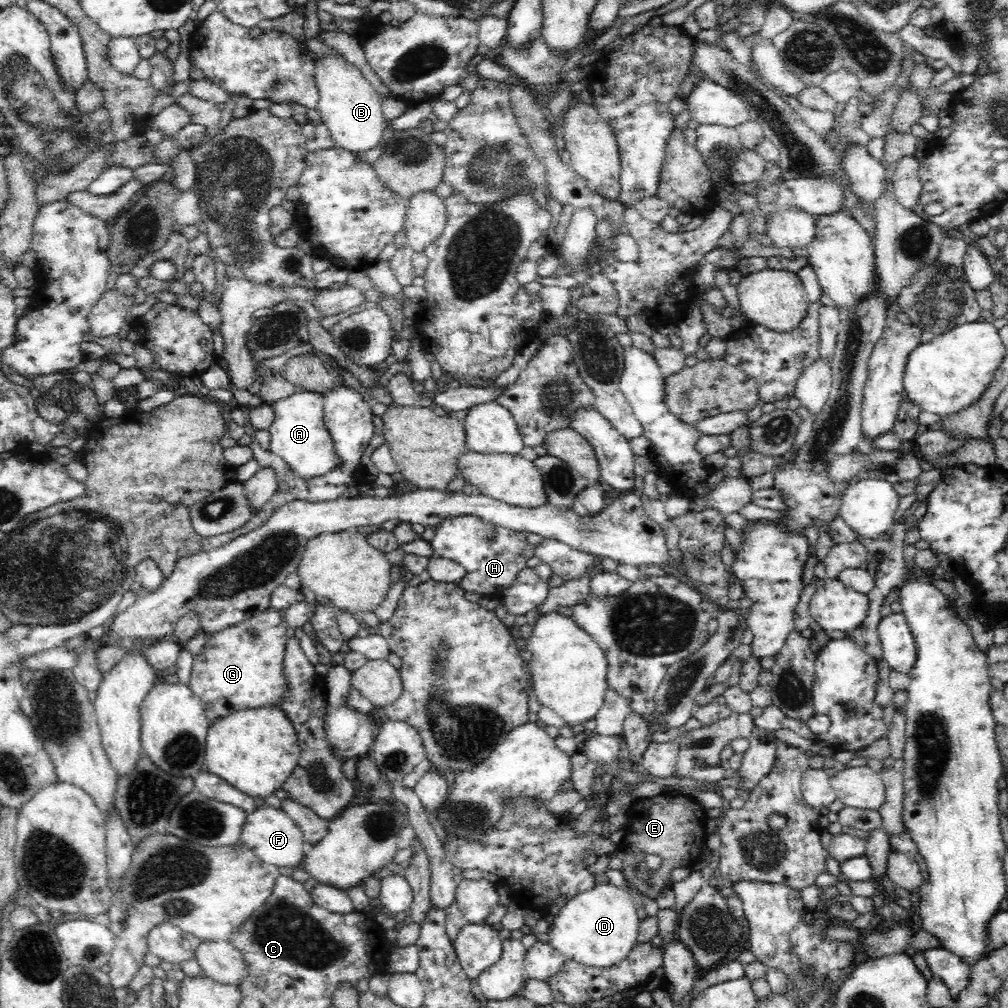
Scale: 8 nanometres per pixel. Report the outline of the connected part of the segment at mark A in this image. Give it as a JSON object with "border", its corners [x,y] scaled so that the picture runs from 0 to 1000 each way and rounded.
{"border":[[[296,387],[288,393],[268,399],[272,406],[272,419],[267,423],[268,448],[275,450],[300,475],[323,471],[335,462],[331,436],[321,417],[321,394],[316,389]]]}

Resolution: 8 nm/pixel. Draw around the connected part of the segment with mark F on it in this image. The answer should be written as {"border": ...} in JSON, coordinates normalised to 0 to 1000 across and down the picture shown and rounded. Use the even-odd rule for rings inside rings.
{"border":[[[264,798],[255,801],[249,808],[245,808],[244,817],[240,821],[238,833],[262,855],[275,860],[295,860],[301,855],[306,841],[298,820],[284,809],[284,806],[281,806],[280,803],[268,802]]]}

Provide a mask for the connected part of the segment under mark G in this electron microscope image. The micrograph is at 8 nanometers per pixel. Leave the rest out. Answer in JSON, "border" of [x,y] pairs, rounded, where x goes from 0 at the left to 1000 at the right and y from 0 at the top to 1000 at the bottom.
{"border":[[[268,602],[232,621],[208,628],[200,647],[191,651],[188,683],[200,696],[208,718],[238,703],[276,701],[283,690],[282,649],[286,631],[281,607]]]}

